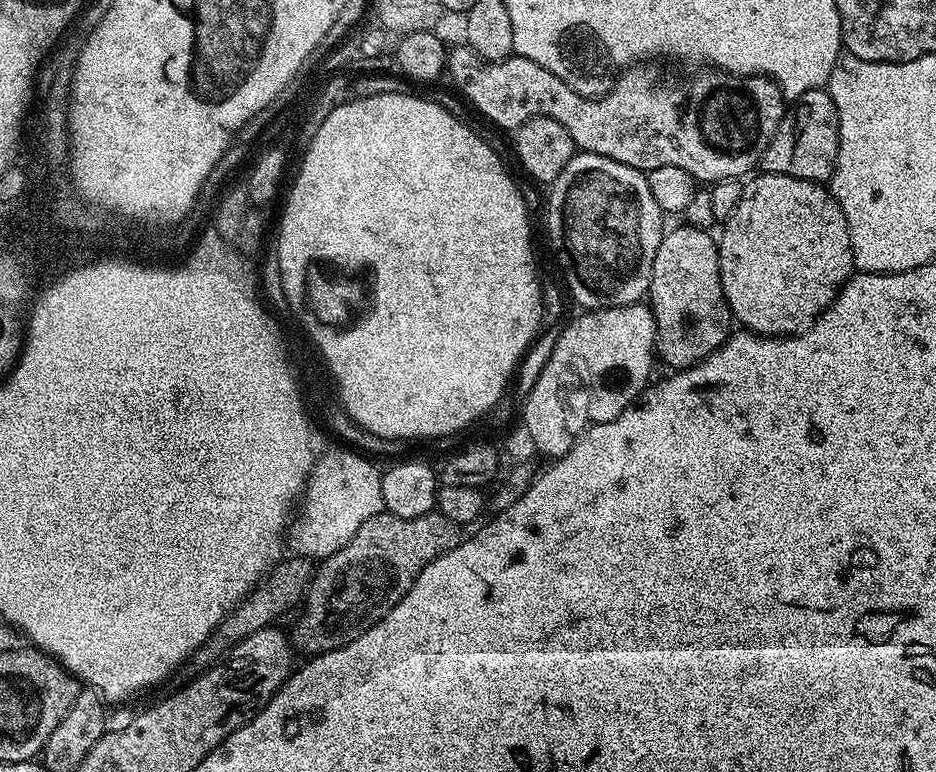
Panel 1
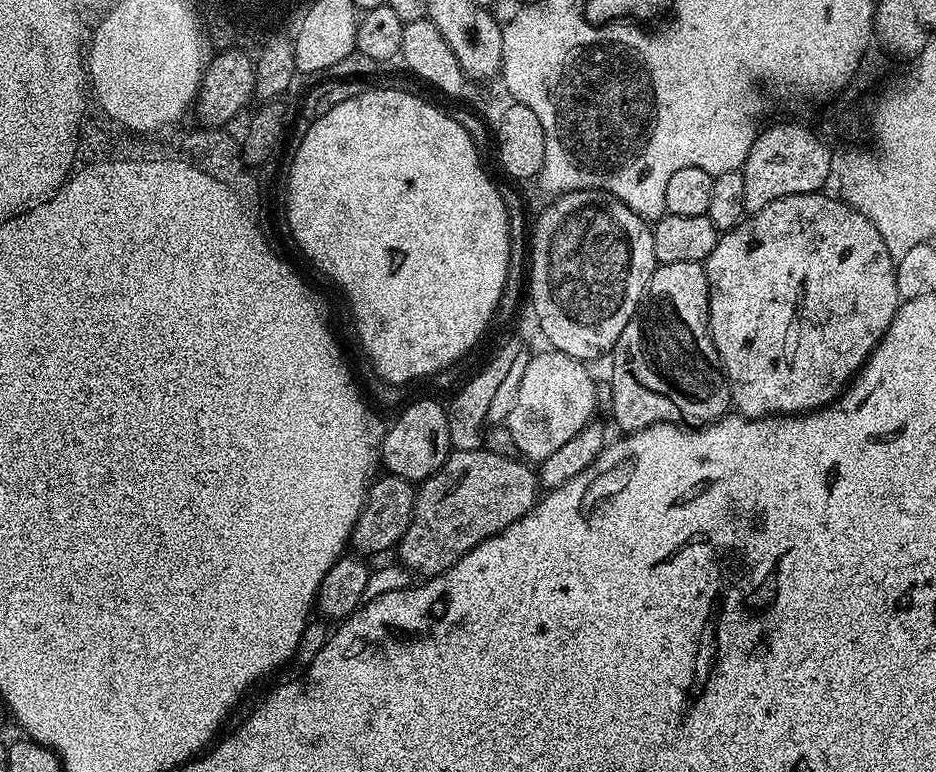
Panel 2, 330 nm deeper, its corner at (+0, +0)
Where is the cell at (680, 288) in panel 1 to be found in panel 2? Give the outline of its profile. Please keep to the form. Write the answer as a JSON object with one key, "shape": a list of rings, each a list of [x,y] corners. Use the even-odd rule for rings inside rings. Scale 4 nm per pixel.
{"shape":[[[670,262],[660,264],[654,269],[648,289],[644,291],[644,298],[640,301],[636,313],[630,318],[630,322],[626,322],[626,330],[622,330],[618,342],[612,347],[610,359],[612,359],[612,416],[616,419],[617,426],[621,428],[619,430],[621,433],[637,432],[640,428],[648,428],[652,424],[679,424],[686,428],[698,429],[729,415],[732,389],[728,387],[728,378],[720,366],[720,355],[708,329],[708,279],[704,273],[703,263]]]}

